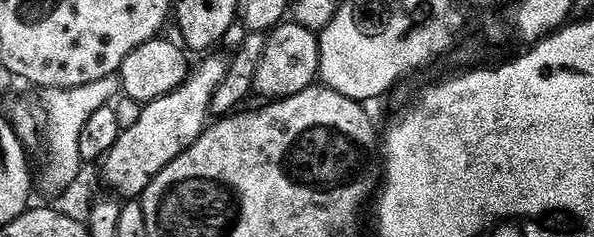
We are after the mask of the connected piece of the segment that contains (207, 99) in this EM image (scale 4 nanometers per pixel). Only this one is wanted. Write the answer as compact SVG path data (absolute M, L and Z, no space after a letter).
M217 52L204 56L204 61L196 69L194 66L173 92L166 93L156 101L146 102L140 108L143 110L140 111L139 118L128 129L126 126L120 132L117 143L113 143L113 147L101 161L103 181L111 188L108 190L114 191L123 199L142 198L156 175L165 171L165 167L169 167L169 163L180 157L208 128L207 117L212 114L211 100L218 85L226 78L229 66L228 58L223 58Z

